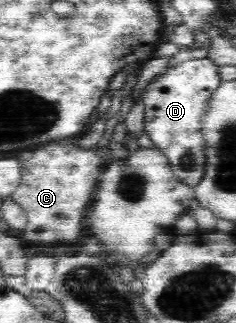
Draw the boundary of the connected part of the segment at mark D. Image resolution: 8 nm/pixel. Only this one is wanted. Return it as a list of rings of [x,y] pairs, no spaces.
[[[208,57],[191,58],[180,61],[163,75],[155,77],[141,94],[144,102],[144,131],[162,154],[166,155],[173,173],[188,186],[195,187],[206,170],[206,143],[202,138],[199,123],[202,122],[210,98],[220,82],[220,67],[214,61]]]

